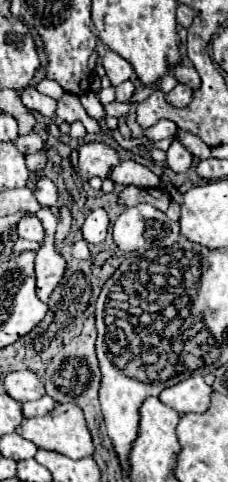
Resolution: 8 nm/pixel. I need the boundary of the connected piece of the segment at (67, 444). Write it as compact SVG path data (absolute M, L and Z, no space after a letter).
M58 404L48 416L32 418L32 420L26 418L18 432L26 440L32 440L38 448L54 450L68 458L86 458L86 456L94 454L94 444L92 444L92 436L86 426L86 420L84 420L84 412L76 404Z

